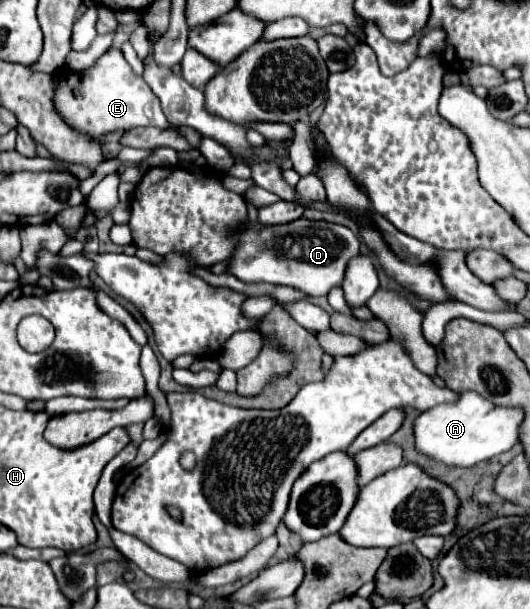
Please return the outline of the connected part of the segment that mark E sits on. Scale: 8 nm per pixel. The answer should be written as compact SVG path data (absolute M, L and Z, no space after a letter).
M109 48L87 70L71 72L69 68L61 68L55 72L55 100L55 110L63 116L65 124L91 138L101 138L111 132L127 132L139 126L171 128L159 108L159 98L151 92L147 82L131 70L117 48Z

